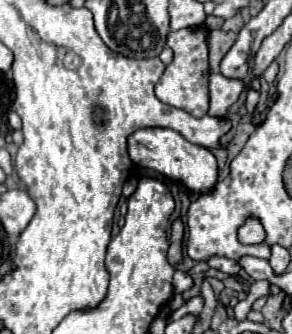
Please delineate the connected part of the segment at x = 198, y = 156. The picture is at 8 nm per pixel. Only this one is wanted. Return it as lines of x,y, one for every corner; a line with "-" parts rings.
138,129
138,131
134,131
128,137
128,155
134,165
158,171
164,177
180,181
190,191
198,191
198,193
210,191
218,177
218,167
216,167
214,155
206,147
186,141
174,129

